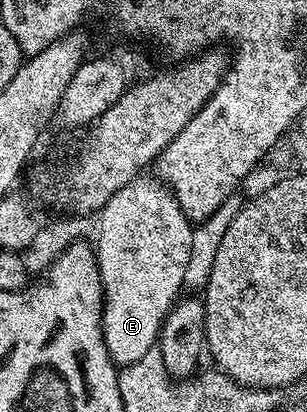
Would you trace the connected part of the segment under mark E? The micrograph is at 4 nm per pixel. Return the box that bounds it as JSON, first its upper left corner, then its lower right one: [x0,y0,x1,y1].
[95,175,194,367]

